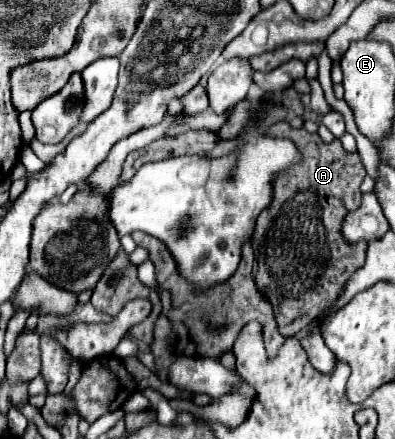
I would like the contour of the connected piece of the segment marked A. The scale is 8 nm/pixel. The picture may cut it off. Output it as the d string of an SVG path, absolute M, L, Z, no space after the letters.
M288 122L272 124L266 134L292 140L302 156L292 168L278 172L272 204L260 212L252 234L256 286L274 308L278 332L294 336L338 300L346 282L364 264L366 242L346 244L340 224L346 210L360 206L360 184L366 178L366 168L358 152L346 152L338 138L326 144L318 134L290 128Z

